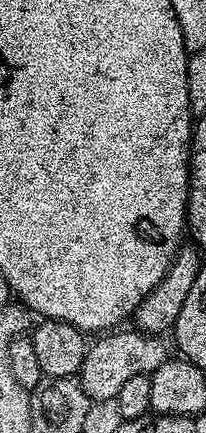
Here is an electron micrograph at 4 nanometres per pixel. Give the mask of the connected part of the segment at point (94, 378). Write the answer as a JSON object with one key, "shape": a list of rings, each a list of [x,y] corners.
{"shape":[[[136,328],[118,329],[116,332],[105,332],[100,335],[97,343],[90,345],[85,352],[85,359],[79,371],[79,381],[83,392],[90,400],[111,400],[116,398],[119,388],[127,384],[134,376],[151,375],[159,364],[170,357],[171,350],[161,343],[156,334],[146,334]]]}

